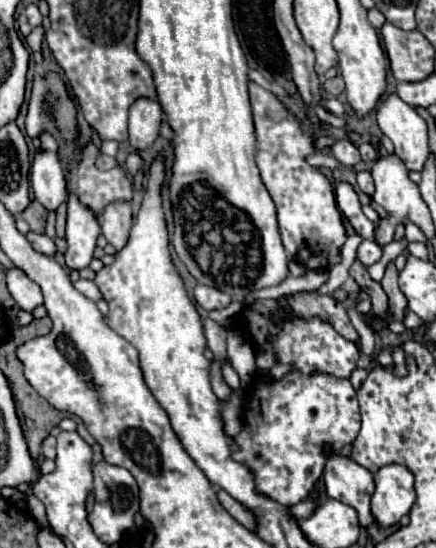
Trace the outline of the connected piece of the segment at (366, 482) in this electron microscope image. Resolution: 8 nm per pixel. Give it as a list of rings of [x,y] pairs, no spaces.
[[[330,454],[324,470],[324,484],[330,498],[344,502],[358,512],[360,526],[368,528],[374,524],[374,516],[370,512],[374,478],[366,468],[352,462],[350,458]]]

